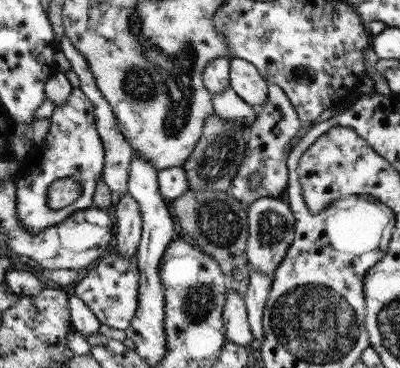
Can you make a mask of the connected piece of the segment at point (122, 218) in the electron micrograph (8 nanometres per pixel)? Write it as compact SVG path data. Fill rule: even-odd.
M128 193L119 198L116 207L116 236L113 252L122 258L137 257L141 241L142 217L136 200Z

